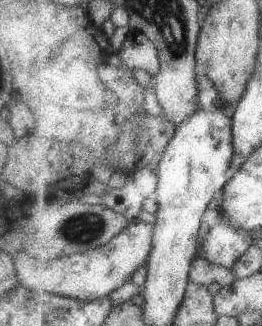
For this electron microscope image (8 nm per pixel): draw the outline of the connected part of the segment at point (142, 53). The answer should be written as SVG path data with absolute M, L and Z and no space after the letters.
M132 30L122 48L117 52L122 64L131 70L144 70L153 77L160 72L161 60L158 46L138 30Z

